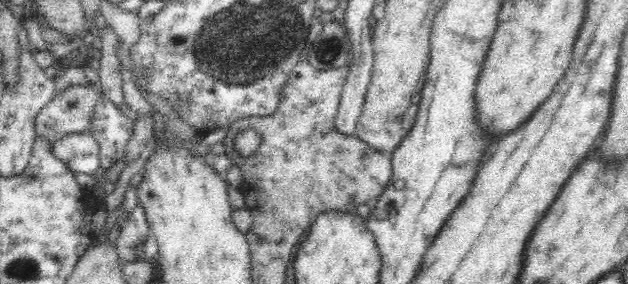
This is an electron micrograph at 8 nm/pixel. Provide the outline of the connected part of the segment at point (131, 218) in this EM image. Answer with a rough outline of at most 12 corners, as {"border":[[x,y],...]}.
{"border":[[138,202],[126,217],[115,247],[118,259],[134,261],[146,241],[148,222]]}

